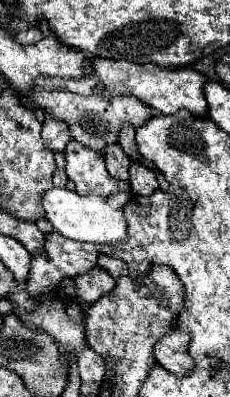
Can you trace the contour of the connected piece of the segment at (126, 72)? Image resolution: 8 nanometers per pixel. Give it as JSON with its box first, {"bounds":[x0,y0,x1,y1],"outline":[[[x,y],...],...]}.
{"bounds":[33,58,207,118],"outline":[[[95,58],[91,60],[93,66],[93,76],[85,78],[85,80],[63,80],[63,78],[37,78],[33,90],[69,90],[69,92],[77,92],[77,94],[91,94],[95,84],[103,84],[111,94],[117,96],[137,96],[139,100],[143,100],[147,106],[155,108],[161,114],[175,114],[177,110],[185,108],[191,114],[195,114],[197,118],[207,116],[207,98],[203,94],[203,86],[207,84],[207,76],[193,70],[193,68],[177,68],[177,70],[169,70],[169,68],[161,68],[155,64],[131,64],[127,60],[103,60],[103,58]]]}

